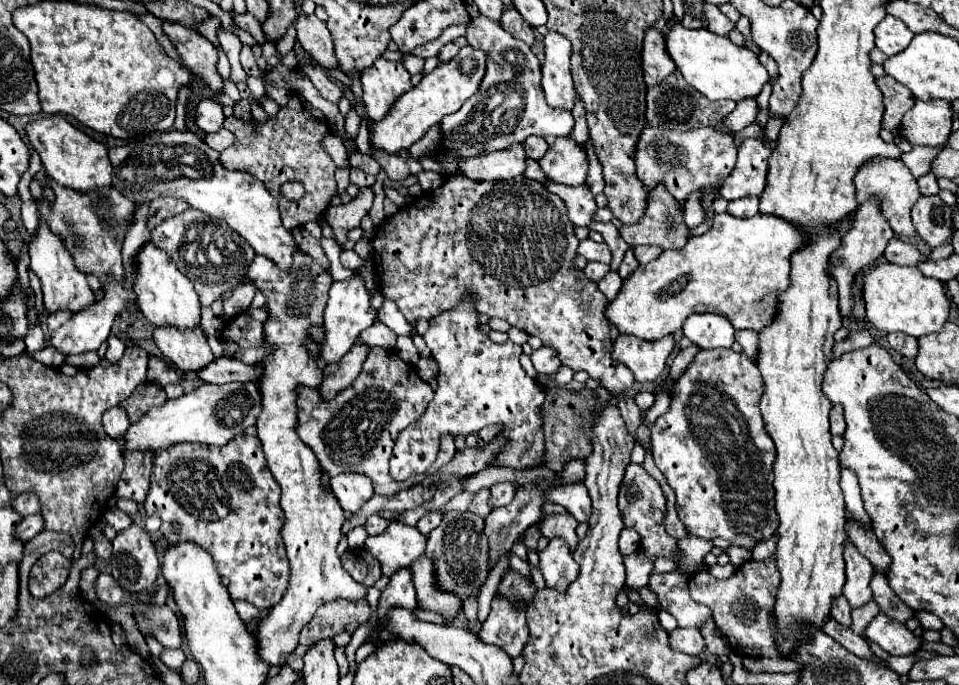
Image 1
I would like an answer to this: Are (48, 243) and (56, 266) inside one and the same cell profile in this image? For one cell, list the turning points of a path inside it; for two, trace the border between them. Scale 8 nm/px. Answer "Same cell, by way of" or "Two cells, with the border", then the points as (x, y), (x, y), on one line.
Same cell, by way of (48, 255)

